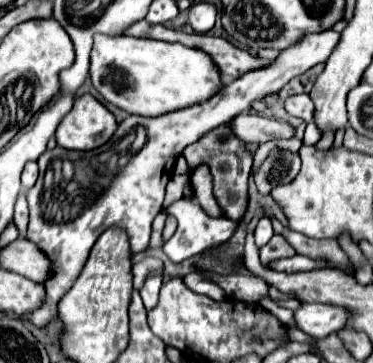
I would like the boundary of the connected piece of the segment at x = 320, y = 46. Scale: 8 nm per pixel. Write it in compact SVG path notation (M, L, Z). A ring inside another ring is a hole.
M333 30L309 34L299 44L283 50L273 64L243 74L205 104L195 104L157 118L127 116L111 140L95 150L79 152L57 146L43 152L39 156L37 184L25 192L29 202L27 240L35 242L43 252L49 254L55 264L55 276L49 284L45 284L45 304L29 314L27 320L31 320L35 326L45 326L51 318L55 318L59 298L73 286L73 280L83 268L91 246L105 228L121 228L129 238L131 252L145 252L151 240L151 224L163 206L165 186L171 178L175 158L183 152L183 148L201 138L201 134L207 134L209 130L229 122L229 118L249 110L255 100L277 94L291 78L307 72L311 66L327 62L339 39L340 33ZM139 128L145 130L145 144L137 150L133 140Z

